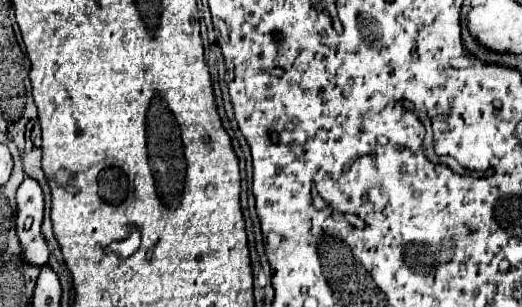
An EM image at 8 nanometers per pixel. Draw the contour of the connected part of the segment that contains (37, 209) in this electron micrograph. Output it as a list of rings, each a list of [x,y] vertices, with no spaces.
[[[26,177],[16,193],[18,203],[18,239],[22,245],[22,255],[32,265],[48,263],[48,247],[40,233],[42,215],[44,215],[44,193],[36,179]]]

